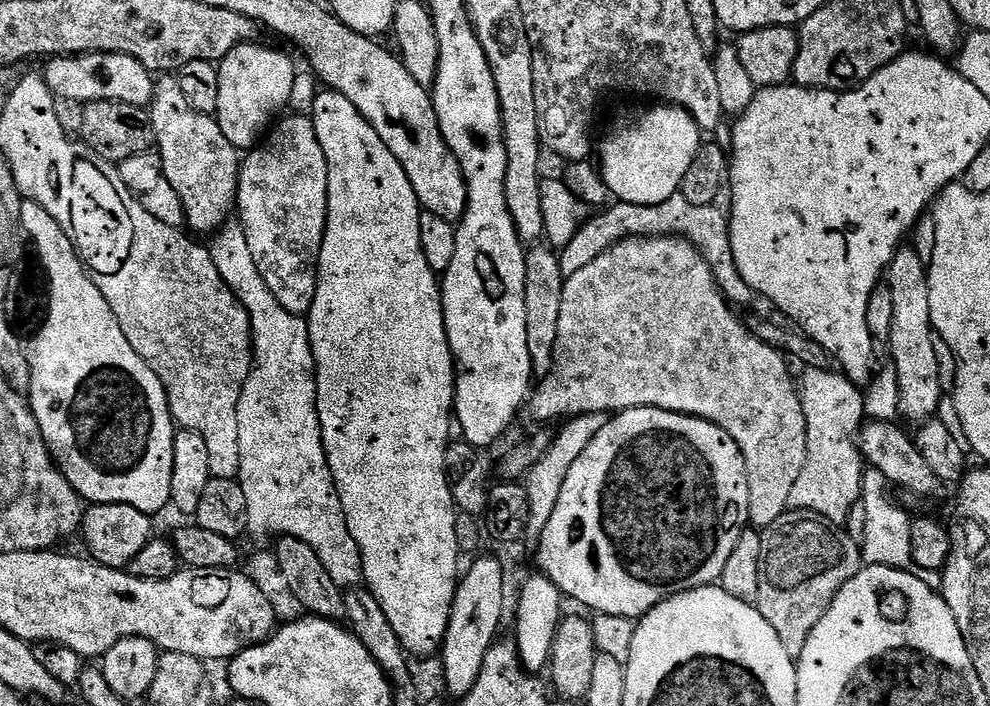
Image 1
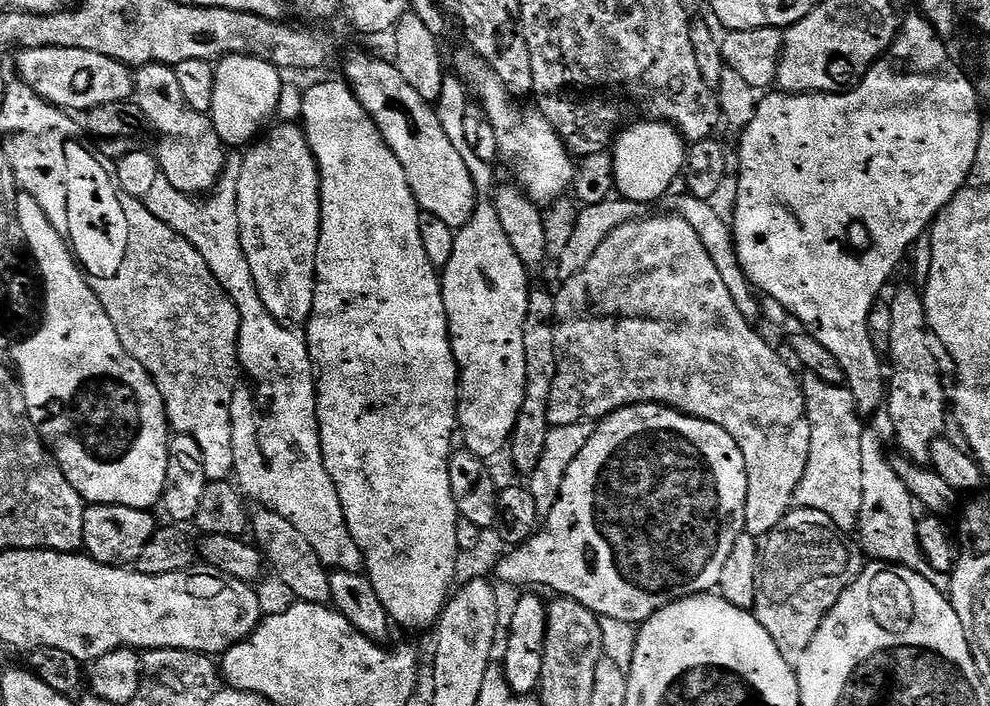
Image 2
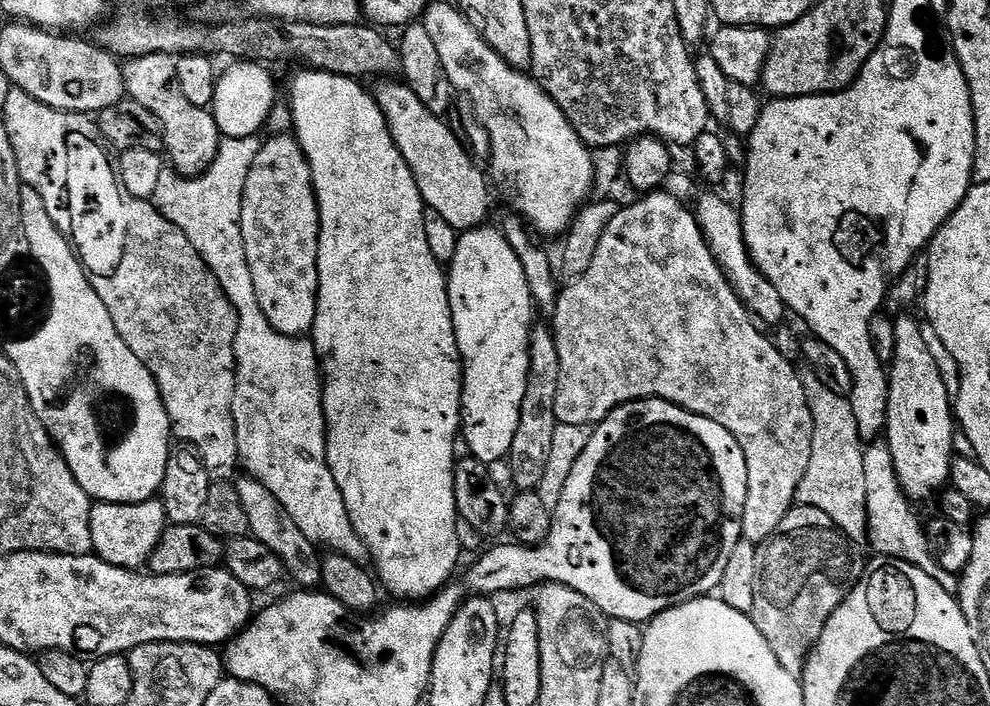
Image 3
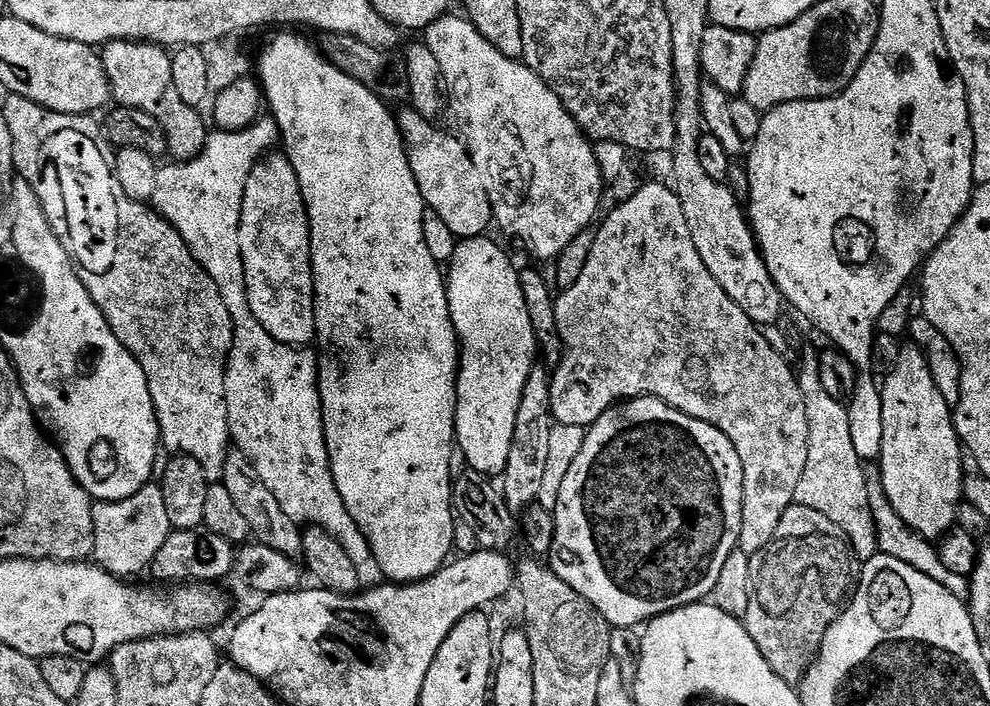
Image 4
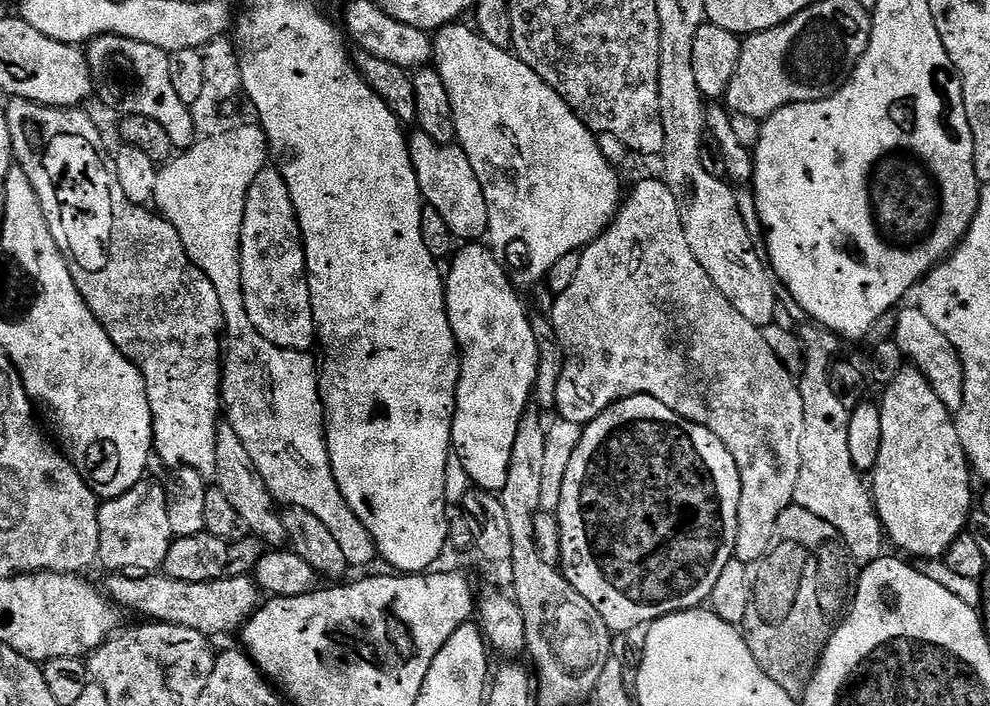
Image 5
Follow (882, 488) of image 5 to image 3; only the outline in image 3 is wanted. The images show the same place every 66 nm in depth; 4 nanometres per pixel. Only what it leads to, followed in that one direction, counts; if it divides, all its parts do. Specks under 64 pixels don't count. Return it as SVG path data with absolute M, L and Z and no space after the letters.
M903 314L894 320L894 358L888 372L888 427L886 443L890 458L894 460L896 480L900 489L912 502L928 500L937 495L949 483L952 474L952 435L954 433L954 404L938 374L938 366L922 339L922 324L912 317Z

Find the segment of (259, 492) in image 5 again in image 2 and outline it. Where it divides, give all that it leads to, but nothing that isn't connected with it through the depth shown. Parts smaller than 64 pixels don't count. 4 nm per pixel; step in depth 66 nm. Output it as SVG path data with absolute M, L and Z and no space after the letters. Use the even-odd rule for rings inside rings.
M263 506L257 507L250 516L250 536L257 548L264 553L267 563L276 571L276 576L293 592L297 601L305 604L331 605L330 572L322 558L306 542L306 537L298 534L294 526L282 514L271 512ZM257 511L257 512L256 512ZM253 536L253 537L252 537Z

